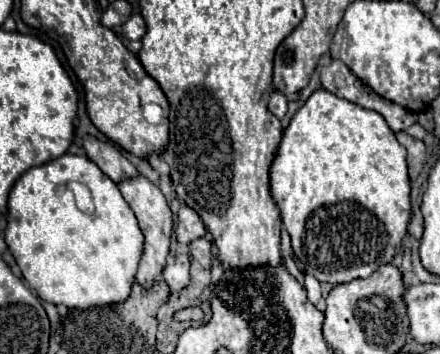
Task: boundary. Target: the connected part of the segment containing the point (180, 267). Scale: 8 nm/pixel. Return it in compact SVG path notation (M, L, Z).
M186 250L180 252L180 260L178 254L172 254L168 258L166 268L162 270L162 276L166 280L166 284L170 286L170 290L182 290L188 284L188 254Z

